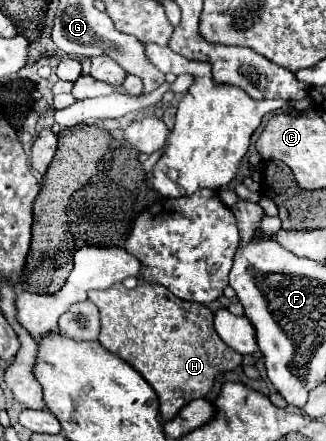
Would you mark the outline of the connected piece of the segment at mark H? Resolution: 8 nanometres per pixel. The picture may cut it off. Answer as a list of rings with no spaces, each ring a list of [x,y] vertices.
[[[118,282],[106,290],[90,290],[88,298],[100,310],[100,344],[146,378],[158,394],[164,422],[172,420],[188,402],[206,396],[220,374],[242,364],[242,354],[228,348],[216,334],[208,306],[178,300],[160,284],[140,282],[128,290]]]

